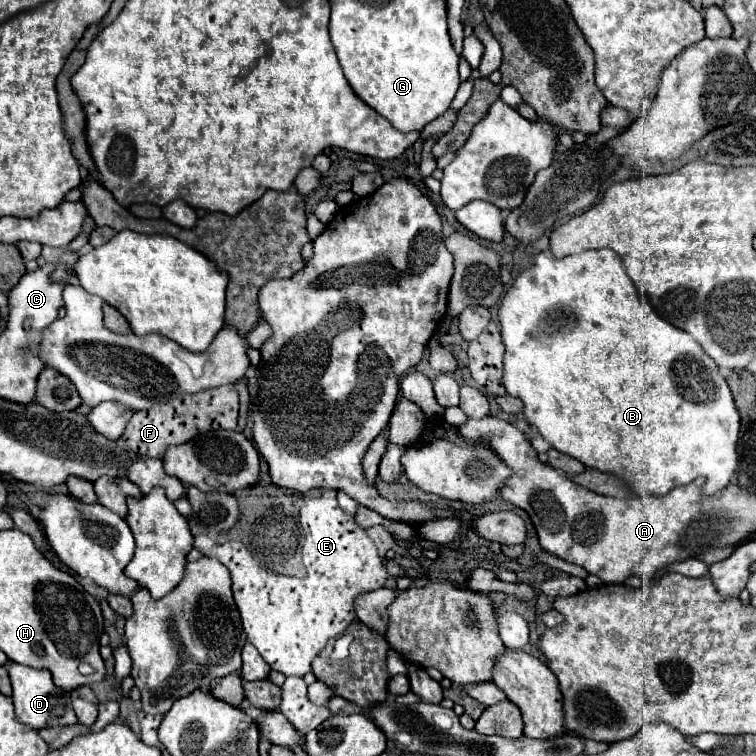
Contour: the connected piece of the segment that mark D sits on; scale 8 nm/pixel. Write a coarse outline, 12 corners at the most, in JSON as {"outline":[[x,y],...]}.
{"outline":[[8,666],[18,720],[40,730],[78,722],[50,672]]}

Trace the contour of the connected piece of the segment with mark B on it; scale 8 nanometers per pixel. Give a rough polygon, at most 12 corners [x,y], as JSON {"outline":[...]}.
{"outline":[[614,250],[506,290],[502,386],[642,496],[730,484],[740,416]]}

